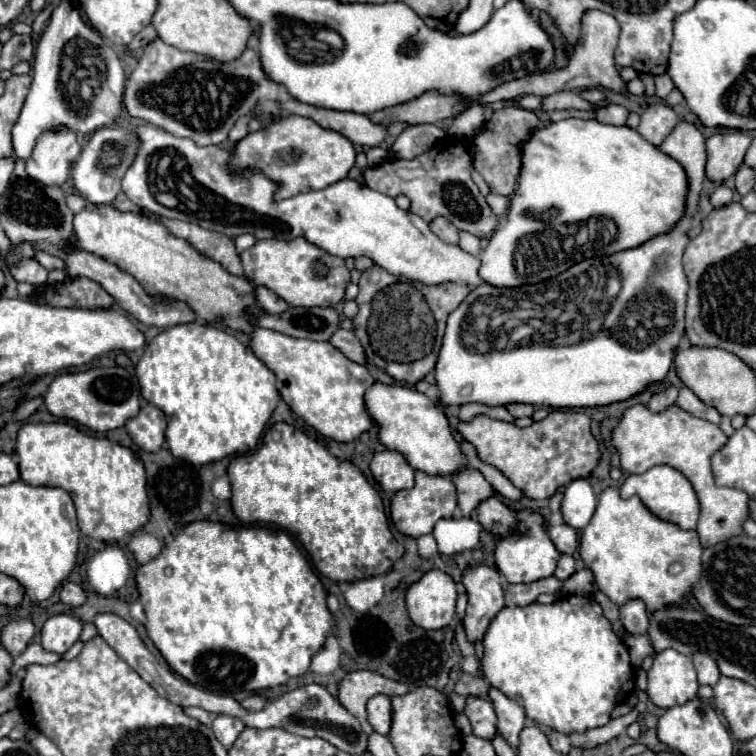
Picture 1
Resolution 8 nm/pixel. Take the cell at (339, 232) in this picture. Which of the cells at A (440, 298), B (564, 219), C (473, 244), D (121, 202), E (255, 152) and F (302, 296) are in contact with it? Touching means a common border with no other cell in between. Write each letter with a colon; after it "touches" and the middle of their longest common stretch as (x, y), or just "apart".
A: touches (418, 280)
B: touches (478, 269)
C: touches (466, 252)
D: touches (133, 201)
E: touches (276, 180)
F: touches (309, 242)

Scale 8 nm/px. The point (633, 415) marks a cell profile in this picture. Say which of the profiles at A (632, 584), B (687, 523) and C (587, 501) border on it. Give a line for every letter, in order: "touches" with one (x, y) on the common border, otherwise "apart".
A: touches (698, 538)
B: touches (683, 476)
C: apart

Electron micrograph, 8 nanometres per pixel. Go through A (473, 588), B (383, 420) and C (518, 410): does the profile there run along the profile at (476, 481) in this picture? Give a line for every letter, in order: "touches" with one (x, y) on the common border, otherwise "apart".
A: apart
B: touches (457, 470)
C: apart

